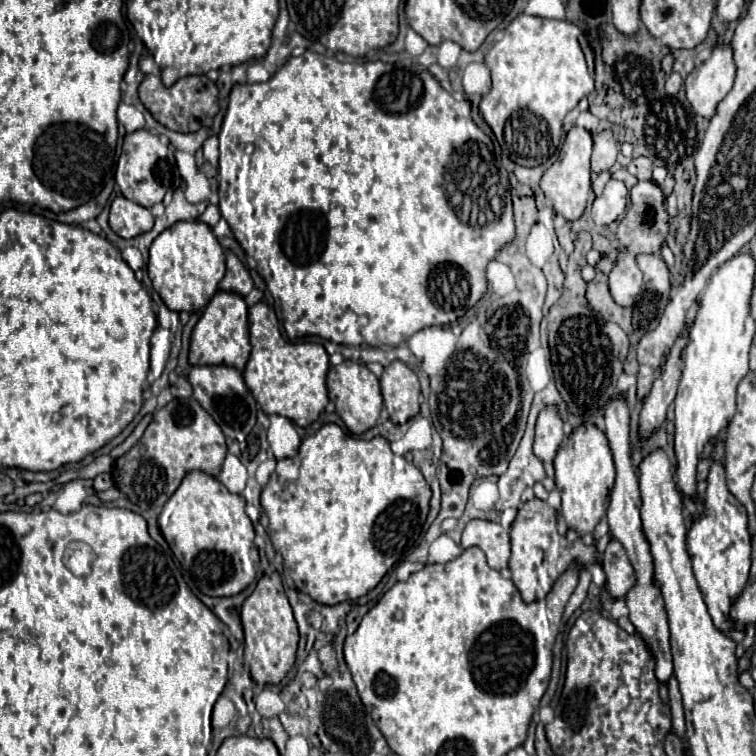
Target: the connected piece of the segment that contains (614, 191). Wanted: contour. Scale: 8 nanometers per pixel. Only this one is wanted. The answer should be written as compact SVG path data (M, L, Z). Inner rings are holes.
M611 178L605 184L603 194L597 196L593 202L593 208L591 208L593 222L599 226L605 226L605 224L611 224L617 218L621 218L625 212L625 206L627 206L627 192L629 190L625 188L623 182Z

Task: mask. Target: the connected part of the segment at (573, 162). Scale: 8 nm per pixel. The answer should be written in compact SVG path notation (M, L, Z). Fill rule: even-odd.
M573 126L565 138L565 144L561 148L559 160L543 174L541 178L541 190L543 194L553 202L553 208L557 214L561 214L565 220L573 222L577 220L587 204L589 192L591 192L591 180L589 180L589 158L591 158L591 134L585 128Z

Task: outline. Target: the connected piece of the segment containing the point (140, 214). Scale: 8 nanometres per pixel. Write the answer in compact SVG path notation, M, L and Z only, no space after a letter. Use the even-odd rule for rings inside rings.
M117 196L111 204L109 226L121 238L135 238L153 228L153 216L147 208L135 204L123 196Z

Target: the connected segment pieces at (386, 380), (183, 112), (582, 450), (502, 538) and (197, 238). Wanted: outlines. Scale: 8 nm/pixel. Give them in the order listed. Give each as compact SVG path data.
M391 362L379 378L383 404L395 424L405 424L419 414L419 380L403 362Z
M145 76L139 86L139 98L151 116L173 132L197 132L203 126L203 120L213 118L219 112L217 86L207 76L185 76L179 78L171 88L161 84L159 76Z
M583 424L573 430L565 444L557 452L555 458L555 484L561 492L563 504L561 514L567 522L569 530L575 530L579 536L593 534L599 520L607 512L609 504L609 472L611 472L611 488L615 482L615 466L611 460L611 450L605 434L595 424Z
M469 520L463 530L463 548L477 546L485 552L487 564L495 570L507 568L509 556L511 556L511 544L509 544L509 532L491 520Z
M181 220L171 228L163 230L149 248L149 278L153 288L159 292L167 308L175 312L197 312L207 306L211 296L217 292L219 280L225 274L225 254L211 232L201 220Z

